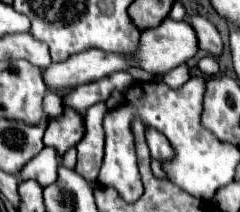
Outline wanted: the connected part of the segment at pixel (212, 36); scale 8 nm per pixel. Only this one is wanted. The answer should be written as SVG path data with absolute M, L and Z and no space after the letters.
M190 16L190 18L186 18L186 22L194 28L194 32L198 36L198 48L200 50L206 50L214 56L218 56L222 52L220 34L204 16Z

